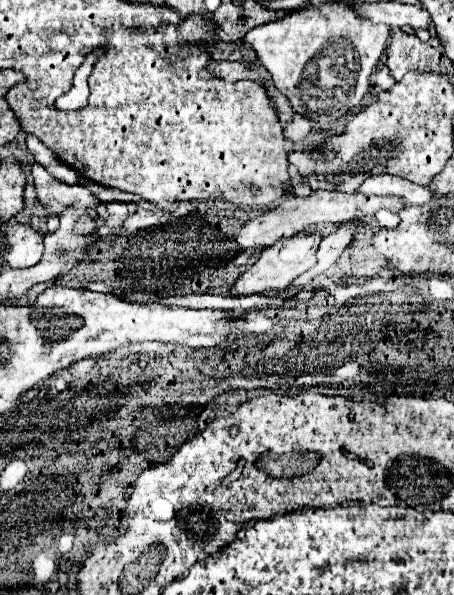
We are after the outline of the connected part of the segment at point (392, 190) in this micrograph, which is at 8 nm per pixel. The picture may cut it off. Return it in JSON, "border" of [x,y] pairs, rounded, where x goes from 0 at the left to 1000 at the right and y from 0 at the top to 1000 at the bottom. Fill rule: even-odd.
{"border":[[[861,292],[804,296],[800,309],[782,323],[857,323],[857,329],[883,329],[888,336],[901,336],[901,343],[936,343],[949,329],[936,313],[919,313],[892,299]]]}

